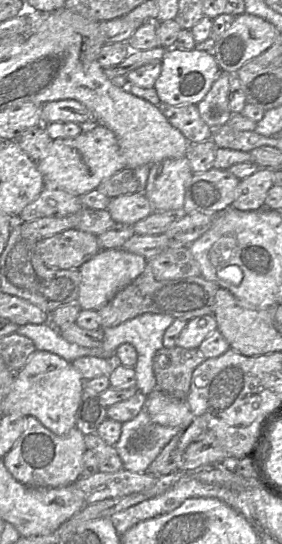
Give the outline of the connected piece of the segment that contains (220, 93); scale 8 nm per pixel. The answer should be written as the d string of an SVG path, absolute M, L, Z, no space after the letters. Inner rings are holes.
M221 71L206 96L196 105L200 117L212 130L226 124L232 115L229 110L231 76Z

